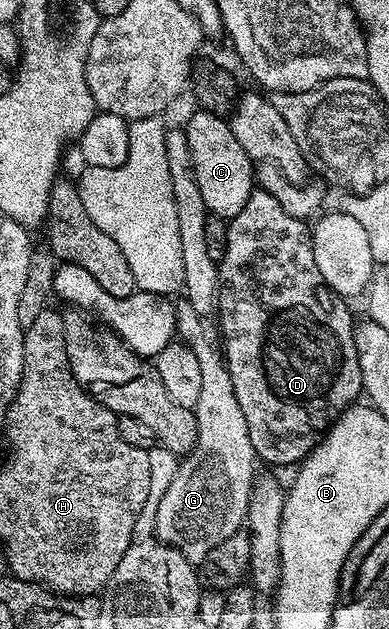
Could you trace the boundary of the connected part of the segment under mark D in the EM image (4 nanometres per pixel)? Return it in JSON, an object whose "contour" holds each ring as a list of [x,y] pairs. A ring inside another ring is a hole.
{"contour":[[[262,189],[252,191],[249,201],[245,201],[245,209],[230,219],[227,225],[227,244],[225,257],[219,265],[219,315],[218,330],[221,332],[221,350],[227,361],[227,368],[233,381],[233,393],[237,393],[237,405],[241,405],[241,413],[245,413],[245,425],[249,425],[249,441],[253,445],[256,456],[275,467],[298,465],[311,454],[320,439],[331,429],[331,424],[356,402],[358,395],[364,394],[361,381],[361,365],[357,361],[357,345],[355,344],[356,320],[351,319],[351,311],[344,300],[328,287],[325,277],[321,277],[321,269],[317,269],[317,257],[313,257],[313,241],[311,227],[306,222],[281,209],[277,197],[273,193],[265,193]]]}

